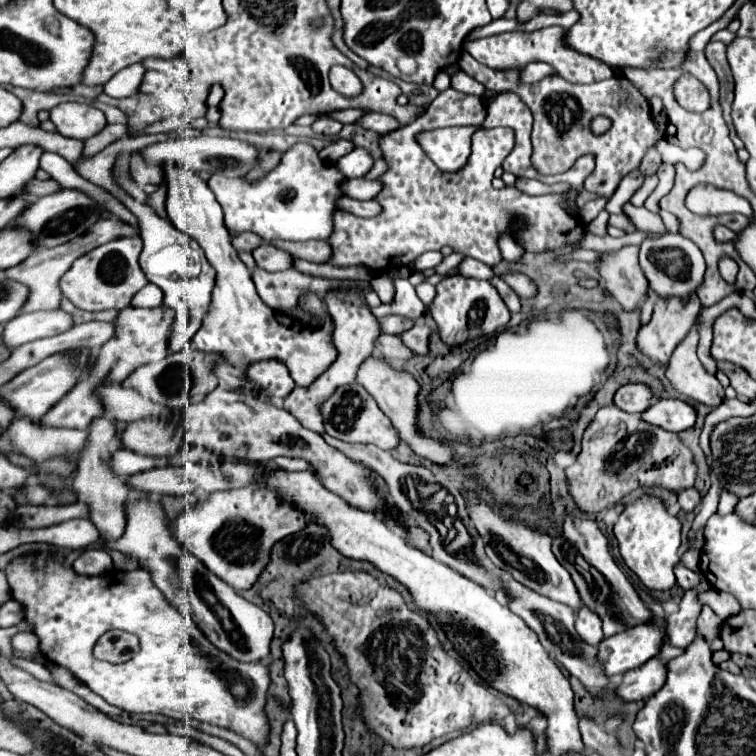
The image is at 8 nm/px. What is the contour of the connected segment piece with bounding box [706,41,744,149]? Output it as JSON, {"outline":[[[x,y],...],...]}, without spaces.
{"outline":[[[712,41],[706,45],[706,59],[712,65],[712,69],[718,75],[720,81],[720,105],[723,109],[723,117],[730,131],[730,138],[736,149],[742,149],[742,141],[738,139],[738,135],[734,129],[731,118],[732,105],[732,75],[730,75],[730,67],[726,57],[726,45],[721,41]]]}

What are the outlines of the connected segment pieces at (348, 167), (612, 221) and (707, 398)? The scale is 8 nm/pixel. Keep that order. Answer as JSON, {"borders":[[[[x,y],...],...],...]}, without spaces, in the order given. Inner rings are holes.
{"borders":[[[[354,149],[336,161],[336,167],[344,177],[362,177],[372,167],[372,157],[366,149]]],[[[624,213],[611,214],[608,220],[608,224],[619,229],[624,229],[626,233],[632,233],[632,231],[636,231],[636,229],[634,229],[634,225],[628,221],[628,217],[626,217]]],[[[694,325],[692,331],[686,335],[686,339],[672,353],[672,359],[666,369],[666,379],[678,393],[702,405],[718,407],[724,401],[724,387],[714,375],[710,375],[702,367],[700,359],[696,357],[696,345],[698,345],[698,331]]]]}

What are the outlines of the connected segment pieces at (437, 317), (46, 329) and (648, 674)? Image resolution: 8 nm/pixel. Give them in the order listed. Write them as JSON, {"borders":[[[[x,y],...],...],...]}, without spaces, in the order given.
{"borders":[[[[450,275],[436,285],[436,297],[430,305],[430,315],[438,325],[438,337],[446,345],[460,345],[484,333],[504,329],[510,321],[510,311],[490,281],[466,279],[462,275]]],[[[62,309],[20,313],[4,325],[2,341],[4,341],[6,347],[16,349],[16,347],[20,347],[28,341],[36,341],[36,339],[44,339],[44,337],[64,333],[72,325],[74,325],[72,315],[68,315]]],[[[654,657],[642,667],[626,671],[614,693],[620,701],[640,701],[648,699],[662,685],[664,685],[664,663]]]]}

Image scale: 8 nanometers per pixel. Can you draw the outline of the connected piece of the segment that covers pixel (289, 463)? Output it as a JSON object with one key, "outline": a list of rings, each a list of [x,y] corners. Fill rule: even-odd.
{"outline":[[[277,457],[274,459],[274,463],[286,471],[304,471],[308,469],[308,463],[304,463],[304,459],[300,461],[298,458],[290,457]]]}

